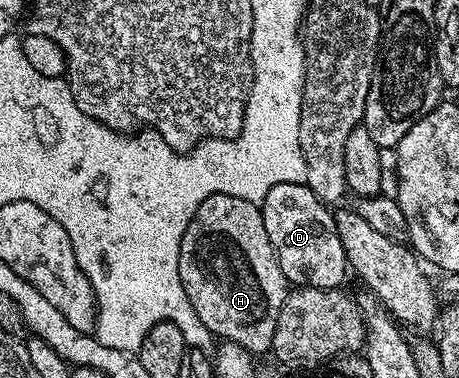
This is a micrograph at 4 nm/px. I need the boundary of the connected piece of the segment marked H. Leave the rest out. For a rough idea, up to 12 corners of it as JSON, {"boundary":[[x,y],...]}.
{"boundary":[[207,197],[179,271],[211,335],[270,351],[289,293],[263,211]]}

